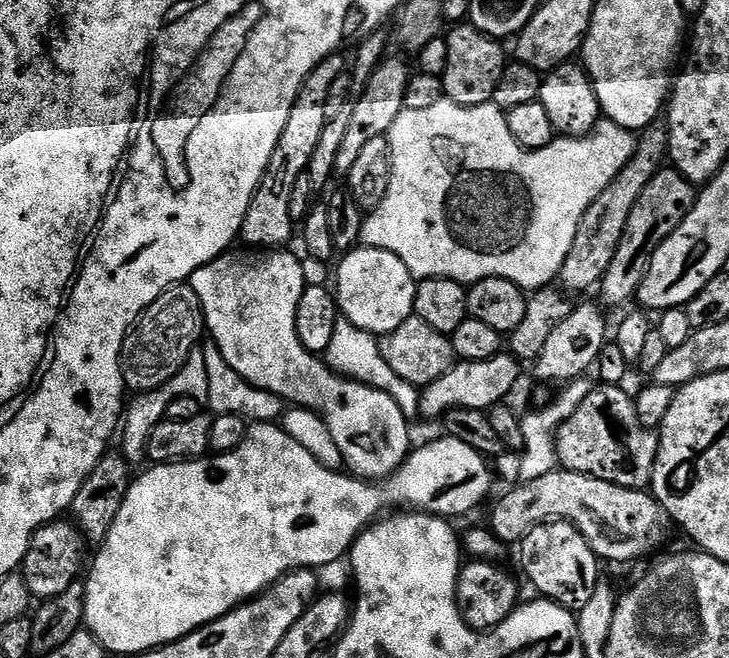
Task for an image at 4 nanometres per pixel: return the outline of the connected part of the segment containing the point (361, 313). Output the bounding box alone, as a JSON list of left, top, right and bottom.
[334,246,418,336]

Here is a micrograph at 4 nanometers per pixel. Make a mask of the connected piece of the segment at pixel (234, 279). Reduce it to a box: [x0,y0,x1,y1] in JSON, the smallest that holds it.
[190,250,410,482]

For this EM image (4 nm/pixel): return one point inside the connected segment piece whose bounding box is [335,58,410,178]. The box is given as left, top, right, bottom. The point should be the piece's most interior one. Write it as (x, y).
(373, 115)

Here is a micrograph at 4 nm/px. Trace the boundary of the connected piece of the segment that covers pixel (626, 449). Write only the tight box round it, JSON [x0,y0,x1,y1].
[556,384,656,489]

